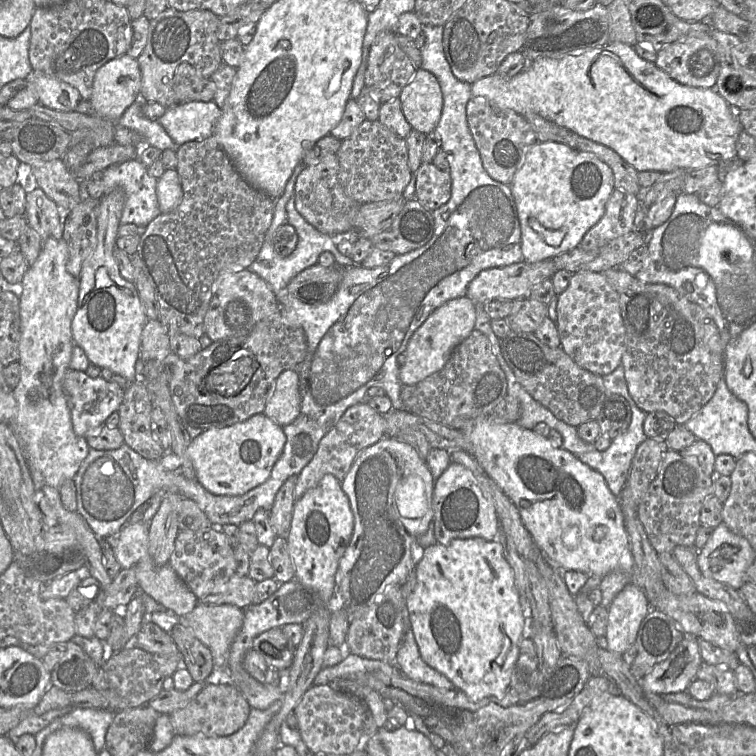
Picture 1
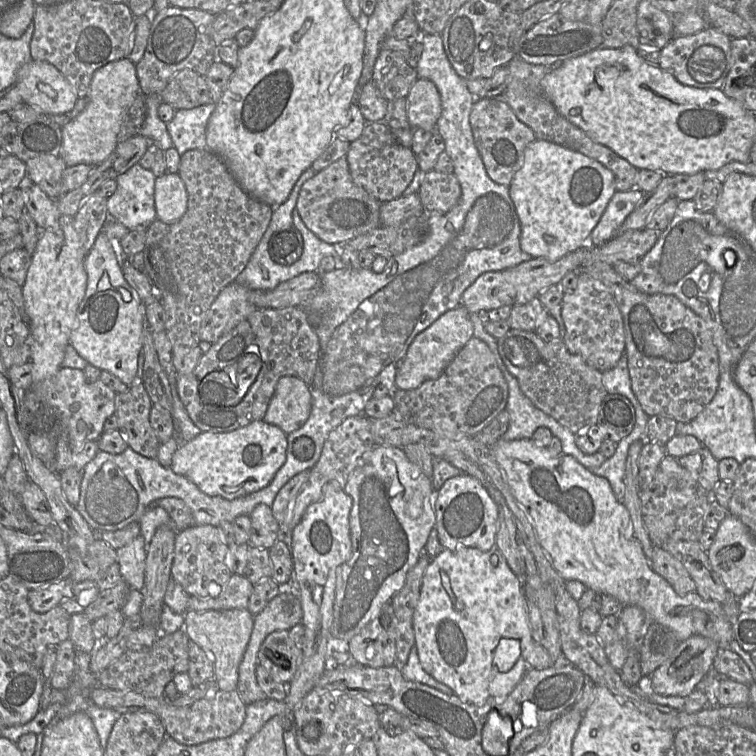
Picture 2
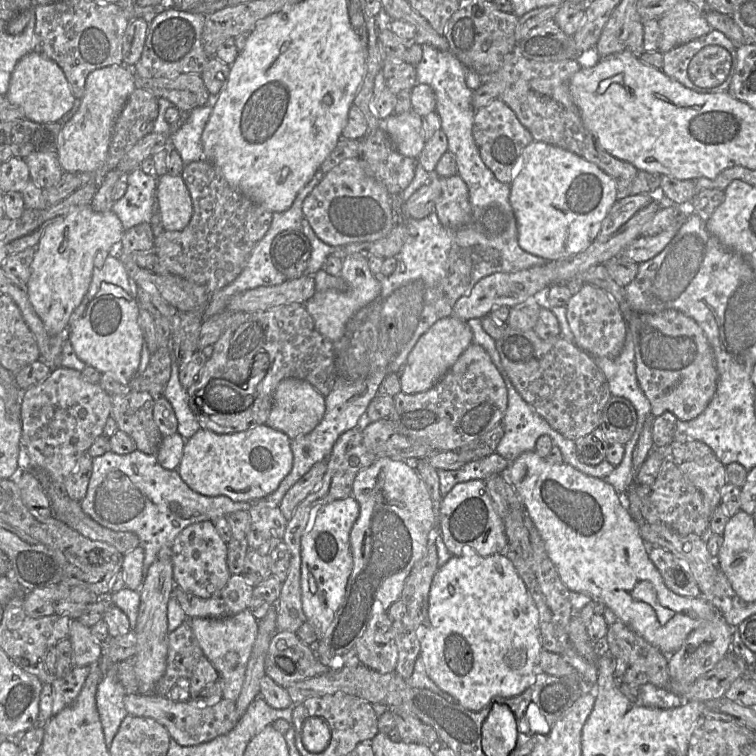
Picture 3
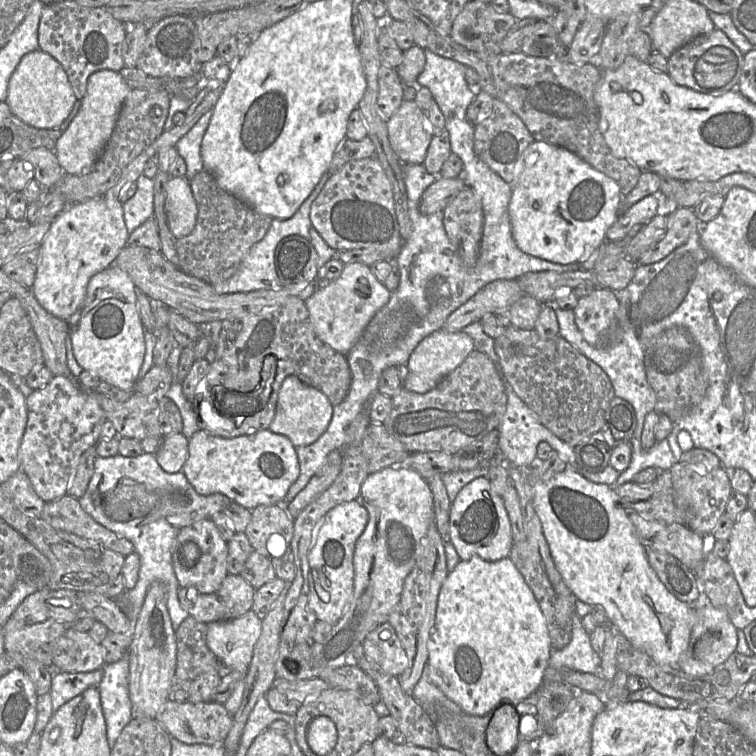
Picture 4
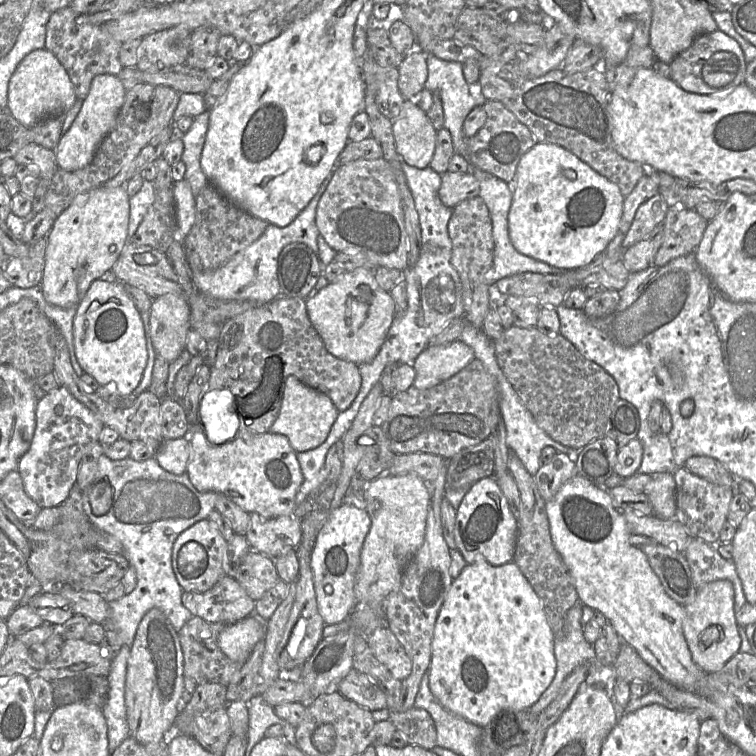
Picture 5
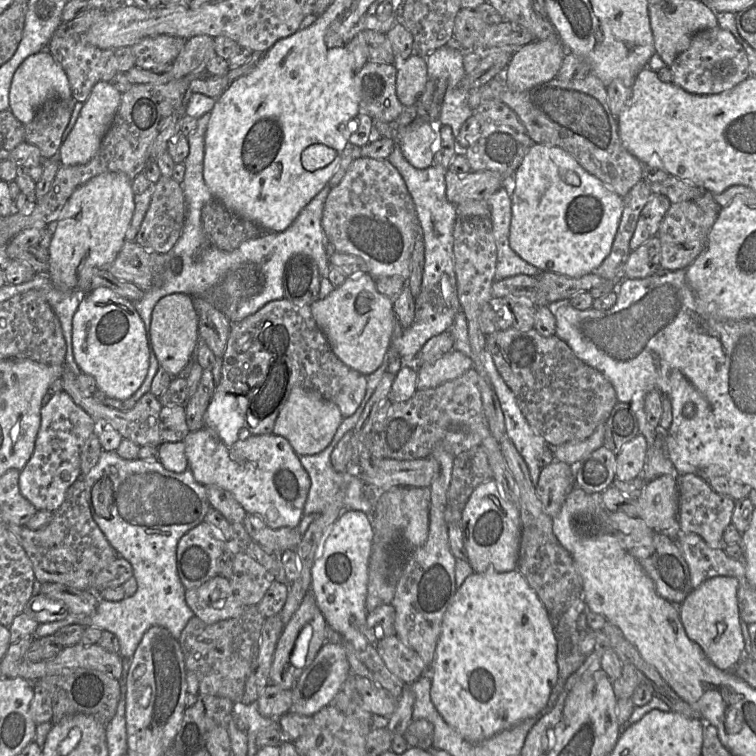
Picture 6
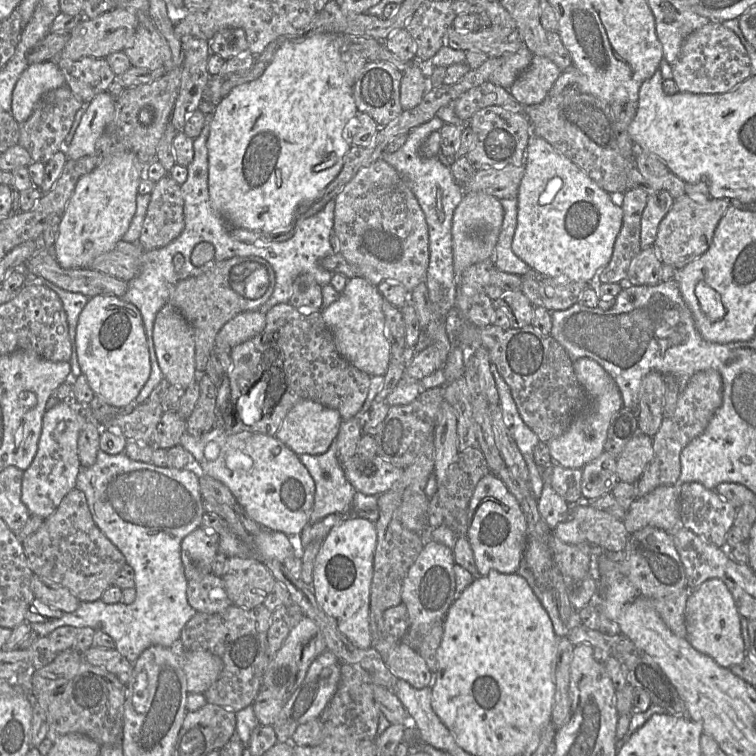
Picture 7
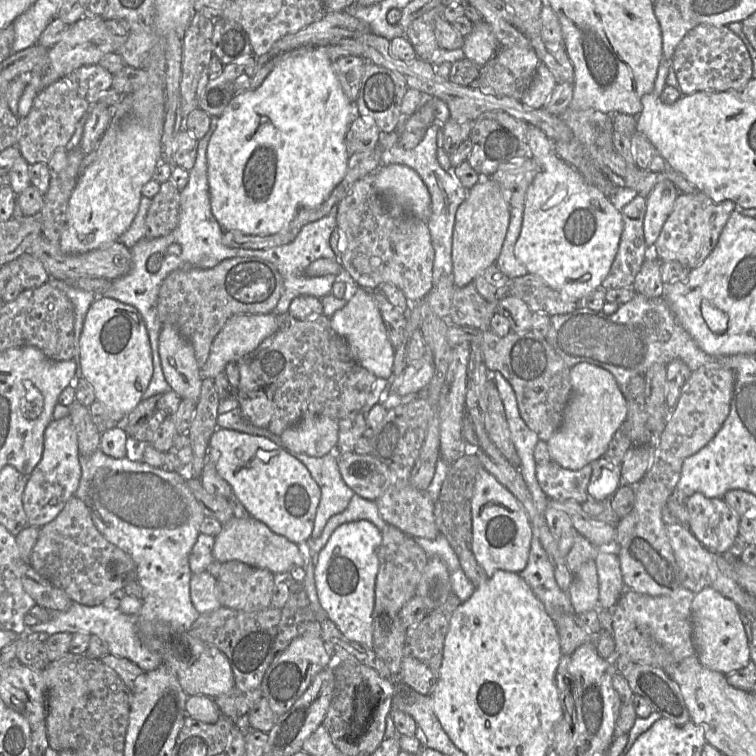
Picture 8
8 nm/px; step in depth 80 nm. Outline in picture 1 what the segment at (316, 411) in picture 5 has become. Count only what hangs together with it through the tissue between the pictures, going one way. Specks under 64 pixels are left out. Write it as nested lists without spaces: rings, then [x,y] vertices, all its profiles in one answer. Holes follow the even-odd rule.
[[[293,370],[283,371],[267,400],[264,414],[281,427],[291,424],[300,414],[299,376]]]

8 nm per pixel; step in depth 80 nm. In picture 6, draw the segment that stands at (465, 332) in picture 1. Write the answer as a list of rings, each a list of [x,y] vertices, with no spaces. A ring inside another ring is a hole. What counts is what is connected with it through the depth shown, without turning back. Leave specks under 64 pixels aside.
[[[451,350],[430,364],[417,369],[417,389],[437,387],[453,380],[473,367],[473,361],[458,350]]]

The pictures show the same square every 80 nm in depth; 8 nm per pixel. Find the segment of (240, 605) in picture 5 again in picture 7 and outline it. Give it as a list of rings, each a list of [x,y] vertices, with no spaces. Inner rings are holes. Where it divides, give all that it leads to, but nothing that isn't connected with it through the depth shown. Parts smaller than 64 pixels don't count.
[[[212,573],[188,581],[186,593],[189,604],[199,613],[219,613],[232,605],[224,581]]]

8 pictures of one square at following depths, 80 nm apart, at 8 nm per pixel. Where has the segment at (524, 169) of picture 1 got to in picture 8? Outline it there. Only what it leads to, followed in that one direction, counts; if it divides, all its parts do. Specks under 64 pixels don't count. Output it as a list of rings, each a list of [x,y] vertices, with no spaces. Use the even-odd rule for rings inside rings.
[[[529,124],[527,137],[527,158],[534,159],[540,171],[526,191],[521,231],[514,246],[515,257],[529,273],[542,278],[561,295],[582,301],[601,287],[610,271],[623,231],[622,213],[601,191],[587,183],[577,170],[558,157],[553,148],[553,141],[544,131]]]

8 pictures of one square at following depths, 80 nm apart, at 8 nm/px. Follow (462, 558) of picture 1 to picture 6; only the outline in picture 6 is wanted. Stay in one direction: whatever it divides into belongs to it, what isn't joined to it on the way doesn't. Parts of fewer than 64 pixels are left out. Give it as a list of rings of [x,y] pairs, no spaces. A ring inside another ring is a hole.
[[[489,566],[486,572],[474,572],[465,579],[461,587],[455,591],[455,594],[444,613],[441,632],[437,641],[432,664],[433,677],[430,688],[431,701],[445,722],[457,731],[465,740],[472,743],[484,741],[501,731],[507,730],[526,719],[536,716],[546,707],[550,694],[558,680],[556,654],[557,640],[555,629],[551,623],[547,610],[536,592],[528,584],[526,578],[518,569],[498,573],[493,566]]]

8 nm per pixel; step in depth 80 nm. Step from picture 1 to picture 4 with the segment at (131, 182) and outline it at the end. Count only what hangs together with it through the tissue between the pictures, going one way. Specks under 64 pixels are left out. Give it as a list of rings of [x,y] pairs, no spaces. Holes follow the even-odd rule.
[[[142,174],[135,182],[135,194],[123,203],[123,216],[128,234],[152,218],[154,212],[154,179]]]

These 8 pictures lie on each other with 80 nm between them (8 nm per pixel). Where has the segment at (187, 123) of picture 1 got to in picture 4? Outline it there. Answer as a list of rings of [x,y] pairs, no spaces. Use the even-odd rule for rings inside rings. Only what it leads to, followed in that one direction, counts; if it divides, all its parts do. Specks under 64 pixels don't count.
[[[212,109],[204,113],[175,145],[178,155],[185,161],[185,177],[188,180],[192,179],[197,173],[204,169],[203,161],[201,159],[201,144],[211,116]]]

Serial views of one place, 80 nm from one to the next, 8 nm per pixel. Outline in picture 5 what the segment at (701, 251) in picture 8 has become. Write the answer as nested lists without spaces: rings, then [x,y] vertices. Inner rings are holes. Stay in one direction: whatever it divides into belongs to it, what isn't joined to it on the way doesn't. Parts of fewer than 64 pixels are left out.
[[[669,207],[663,222],[663,242],[653,265],[661,267],[673,259],[695,253],[707,225],[708,221],[695,209]]]

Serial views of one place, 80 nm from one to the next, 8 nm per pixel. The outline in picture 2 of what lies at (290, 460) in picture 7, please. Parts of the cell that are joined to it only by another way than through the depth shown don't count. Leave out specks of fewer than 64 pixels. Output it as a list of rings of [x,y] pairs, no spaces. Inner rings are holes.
[[[257,420],[230,432],[201,432],[192,440],[179,446],[172,457],[170,468],[189,479],[208,496],[234,499],[259,491],[271,482],[285,463],[287,444],[287,434],[279,427],[268,424],[264,420]]]

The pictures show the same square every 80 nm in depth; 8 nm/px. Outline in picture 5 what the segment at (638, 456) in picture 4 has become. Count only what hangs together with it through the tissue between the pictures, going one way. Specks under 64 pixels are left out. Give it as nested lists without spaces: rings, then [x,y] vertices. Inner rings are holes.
[[[646,419],[646,423],[640,425],[636,438],[643,447],[642,461],[637,473],[652,475],[675,472],[677,466],[667,435],[654,433]]]

